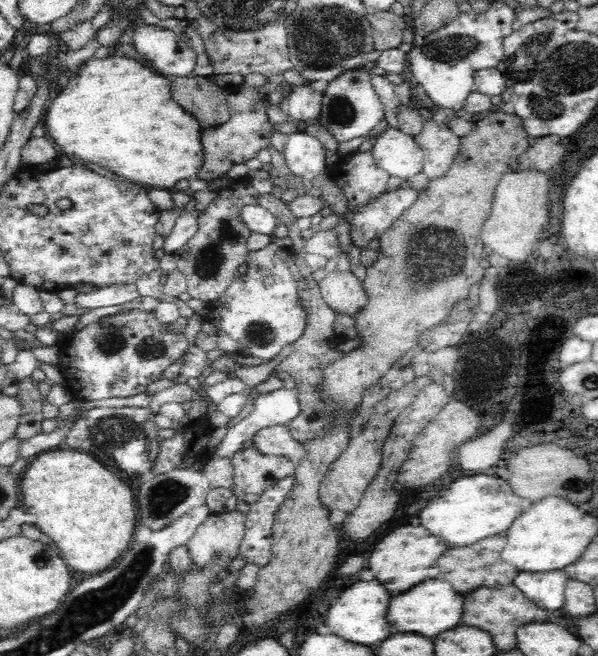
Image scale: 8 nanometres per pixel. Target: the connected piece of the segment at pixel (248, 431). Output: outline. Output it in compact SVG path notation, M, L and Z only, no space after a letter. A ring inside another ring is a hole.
M282 387L267 393L260 393L250 407L249 414L235 426L227 428L228 434L213 455L207 458L232 458L236 452L243 450L243 444L252 440L262 428L276 425L287 425L299 415L300 401L297 397L297 389Z

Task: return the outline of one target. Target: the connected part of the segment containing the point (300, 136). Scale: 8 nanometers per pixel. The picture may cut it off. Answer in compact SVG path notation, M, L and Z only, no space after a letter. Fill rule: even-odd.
M303 129L288 134L282 154L292 174L302 177L305 194L313 188L313 178L328 171L326 148L317 137L307 134Z

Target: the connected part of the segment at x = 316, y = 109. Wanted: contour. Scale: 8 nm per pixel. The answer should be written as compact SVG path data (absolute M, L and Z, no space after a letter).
M292 85L286 88L286 92L284 109L289 120L299 125L309 120L318 121L323 106L323 94L314 91L310 85Z

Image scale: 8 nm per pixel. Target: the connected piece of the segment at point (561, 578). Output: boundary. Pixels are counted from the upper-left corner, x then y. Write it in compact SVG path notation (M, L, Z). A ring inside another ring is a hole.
M564 569L550 572L519 572L513 584L536 605L548 610L563 608L570 575Z

